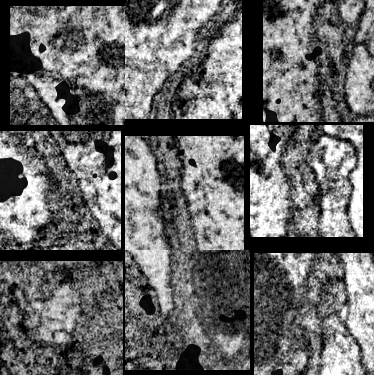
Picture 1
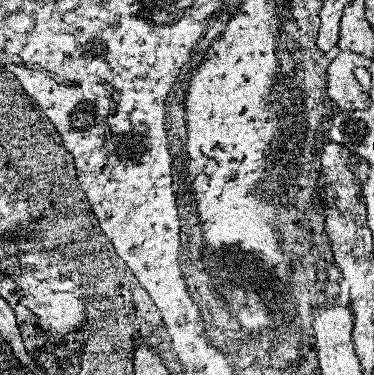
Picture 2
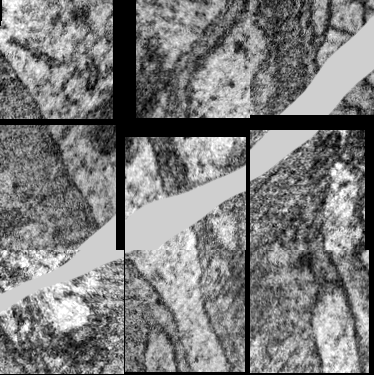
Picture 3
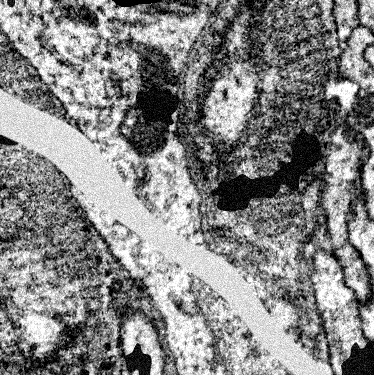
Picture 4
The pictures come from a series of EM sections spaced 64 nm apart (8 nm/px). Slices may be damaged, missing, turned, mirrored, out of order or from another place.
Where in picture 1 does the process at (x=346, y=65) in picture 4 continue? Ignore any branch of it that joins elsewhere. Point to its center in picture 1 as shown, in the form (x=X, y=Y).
(x=361, y=100)

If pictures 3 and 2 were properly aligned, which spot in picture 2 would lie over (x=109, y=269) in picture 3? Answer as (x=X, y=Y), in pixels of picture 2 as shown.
(x=88, y=256)

